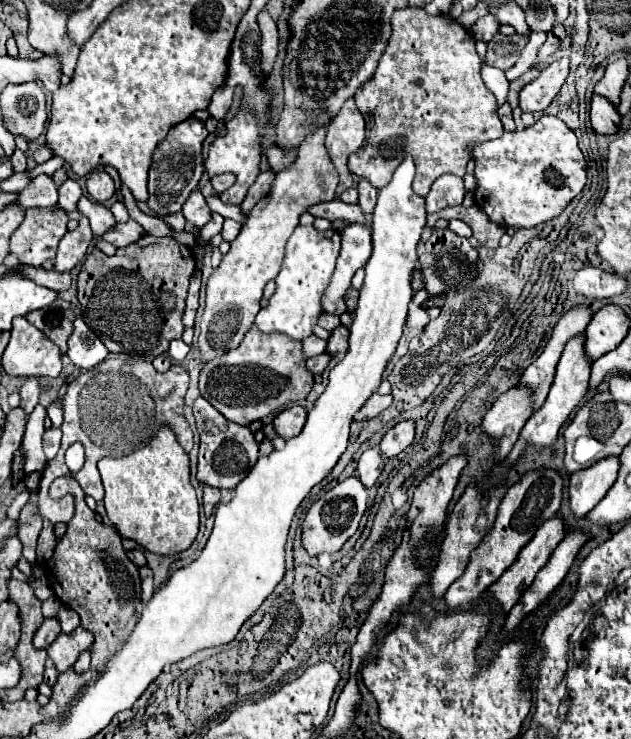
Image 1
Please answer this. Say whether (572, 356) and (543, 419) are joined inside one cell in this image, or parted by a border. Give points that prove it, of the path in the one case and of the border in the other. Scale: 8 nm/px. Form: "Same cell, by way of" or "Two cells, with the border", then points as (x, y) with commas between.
Same cell, by way of (568, 385), (565, 397)

